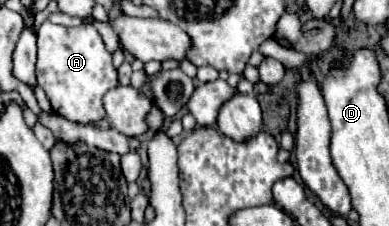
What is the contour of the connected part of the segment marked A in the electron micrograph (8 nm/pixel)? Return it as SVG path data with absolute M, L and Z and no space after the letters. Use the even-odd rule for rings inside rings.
M43 21L37 29L37 83L47 93L51 107L69 121L75 123L91 123L105 117L105 109L101 97L119 85L117 69L113 67L111 53L107 51L101 35L93 25L79 25L79 27L63 27L51 21Z

